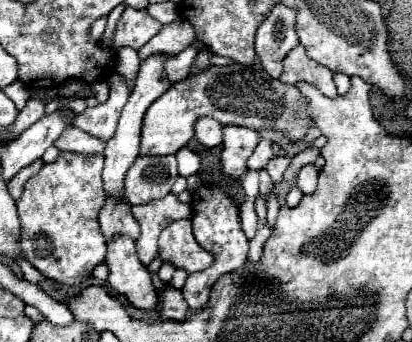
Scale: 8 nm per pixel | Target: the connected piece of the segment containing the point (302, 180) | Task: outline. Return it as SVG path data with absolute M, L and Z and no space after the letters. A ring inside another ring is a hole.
M309 163L309 165L301 167L297 174L297 187L299 187L303 193L313 193L315 187L317 187L317 173L319 173L319 171L317 171L315 163Z

